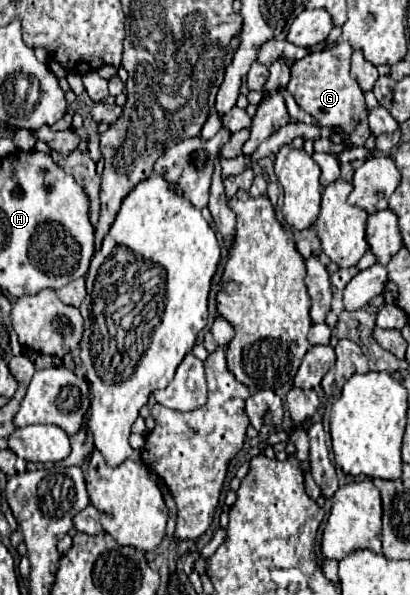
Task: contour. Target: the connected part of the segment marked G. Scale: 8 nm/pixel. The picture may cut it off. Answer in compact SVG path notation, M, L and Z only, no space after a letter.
M338 41L334 47L324 51L308 53L304 59L292 65L292 77L286 87L296 103L306 113L310 113L320 127L340 129L348 135L356 129L360 117L366 113L364 93L358 87L356 79L350 75L350 57L352 47L346 41Z

